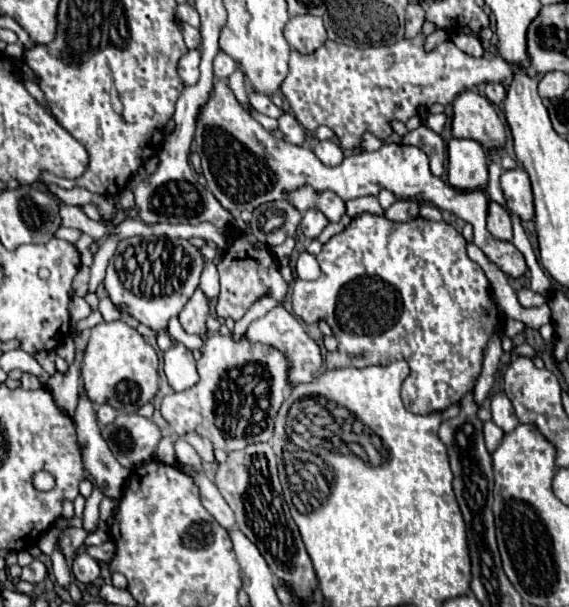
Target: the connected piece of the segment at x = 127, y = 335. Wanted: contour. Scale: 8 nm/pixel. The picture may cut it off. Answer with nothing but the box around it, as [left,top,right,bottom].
[81,320,159,414]

